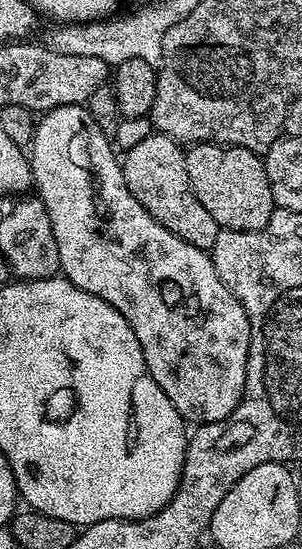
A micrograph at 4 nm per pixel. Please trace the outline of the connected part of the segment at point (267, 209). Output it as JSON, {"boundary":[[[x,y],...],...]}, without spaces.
{"boundary":[[[195,144],[186,152],[186,165],[188,182],[192,182],[192,190],[196,198],[200,198],[200,206],[204,206],[204,210],[216,218],[219,229],[247,232],[268,226],[268,218],[272,218],[275,207],[272,190],[268,186],[266,161],[259,153],[250,152],[247,148],[231,148],[225,144]]]}

